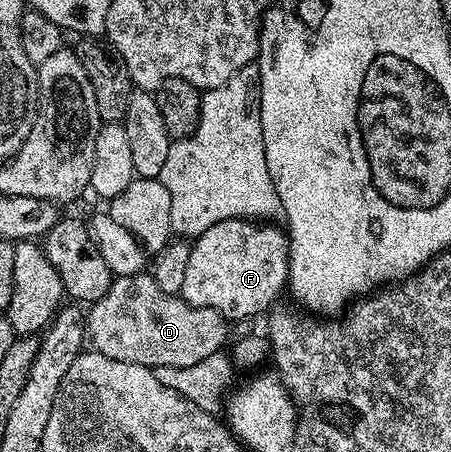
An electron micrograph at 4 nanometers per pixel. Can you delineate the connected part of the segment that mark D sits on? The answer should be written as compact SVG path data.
M151 273L117 275L107 290L106 295L93 303L86 316L86 332L93 349L112 360L122 363L142 364L152 369L158 366L193 366L201 360L223 349L228 338L229 319L212 308L198 308L190 305L177 294L163 292L156 284Z

